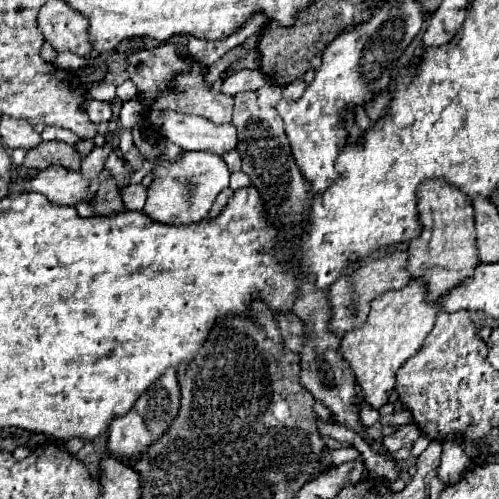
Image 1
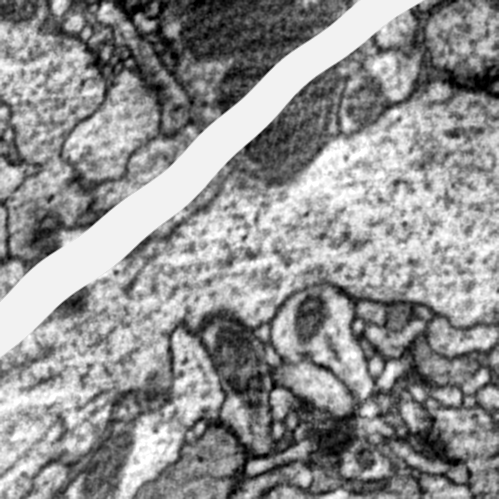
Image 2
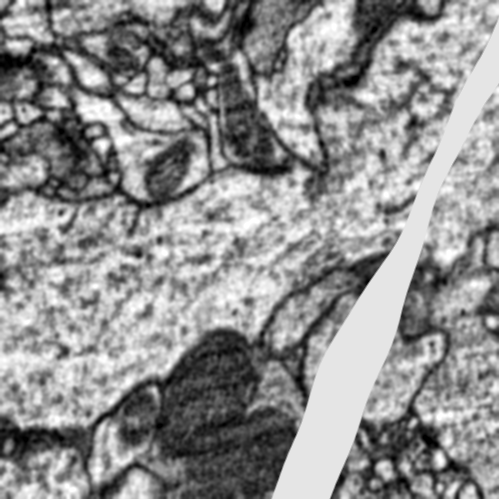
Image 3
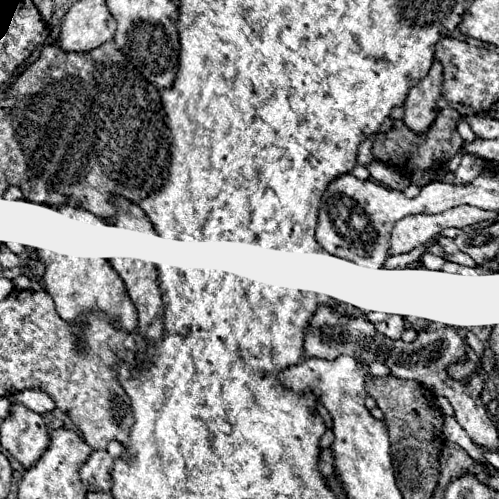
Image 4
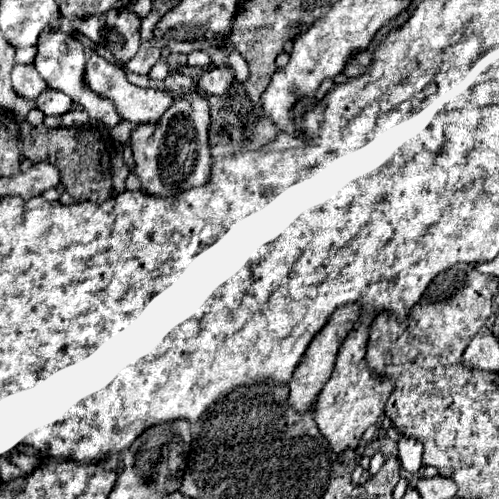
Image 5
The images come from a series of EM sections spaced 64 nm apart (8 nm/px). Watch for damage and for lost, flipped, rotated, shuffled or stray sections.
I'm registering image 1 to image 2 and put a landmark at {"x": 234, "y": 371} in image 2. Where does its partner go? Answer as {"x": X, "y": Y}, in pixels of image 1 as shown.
{"x": 267, "y": 137}

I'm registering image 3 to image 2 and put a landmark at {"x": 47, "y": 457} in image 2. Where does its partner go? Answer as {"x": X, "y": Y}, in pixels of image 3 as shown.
{"x": 434, "y": 33}

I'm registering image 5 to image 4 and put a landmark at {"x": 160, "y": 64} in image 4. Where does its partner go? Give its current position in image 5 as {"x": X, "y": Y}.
{"x": 171, "y": 433}

